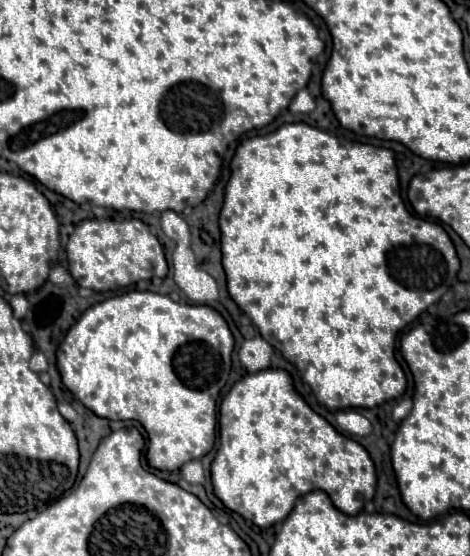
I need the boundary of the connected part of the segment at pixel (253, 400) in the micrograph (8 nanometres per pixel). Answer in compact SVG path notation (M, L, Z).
M277 368L243 376L225 394L219 408L219 450L211 464L211 482L217 498L233 512L255 522L261 528L285 520L295 500L311 490L325 490L333 504L345 514L359 514L375 494L377 474L367 450L339 434L323 416L313 412L297 394L289 372Z

